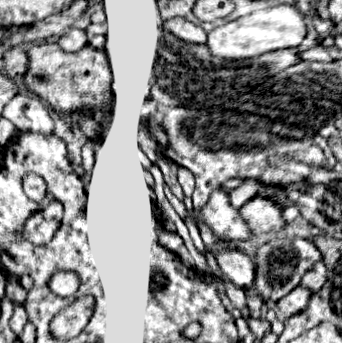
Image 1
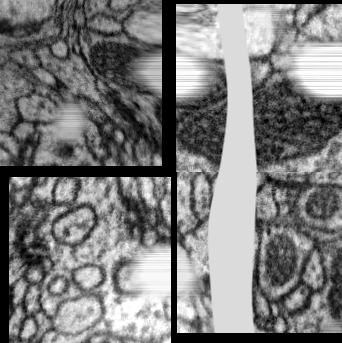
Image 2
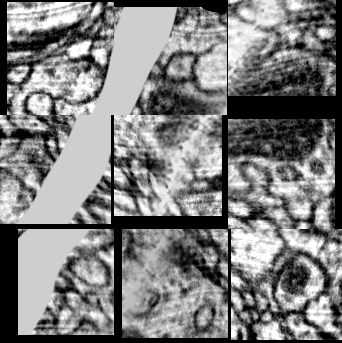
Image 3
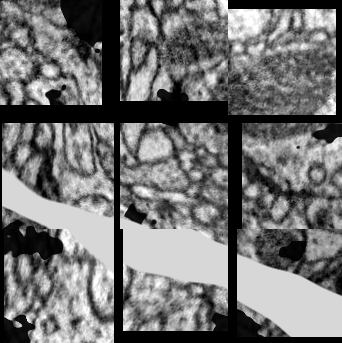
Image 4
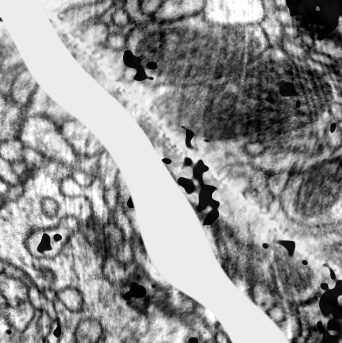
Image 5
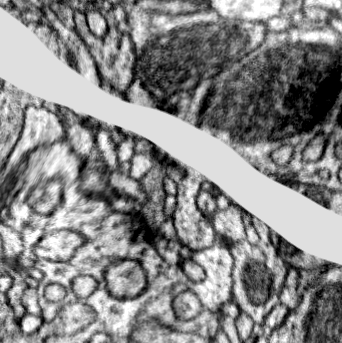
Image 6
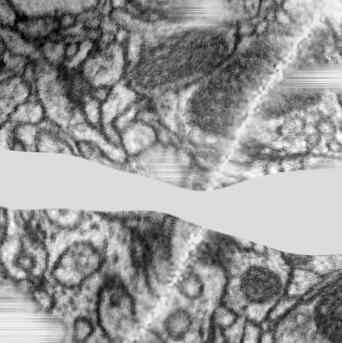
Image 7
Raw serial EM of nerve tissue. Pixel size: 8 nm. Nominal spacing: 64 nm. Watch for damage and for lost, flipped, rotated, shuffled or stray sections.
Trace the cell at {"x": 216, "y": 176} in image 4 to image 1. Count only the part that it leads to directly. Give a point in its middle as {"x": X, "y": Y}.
{"x": 222, "y": 221}

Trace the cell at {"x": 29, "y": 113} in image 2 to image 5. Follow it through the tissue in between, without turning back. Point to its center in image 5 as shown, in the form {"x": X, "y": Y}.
{"x": 39, "y": 133}

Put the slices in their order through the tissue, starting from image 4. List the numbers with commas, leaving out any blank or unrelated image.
4, 7, 6, 2, 1, 5, 3

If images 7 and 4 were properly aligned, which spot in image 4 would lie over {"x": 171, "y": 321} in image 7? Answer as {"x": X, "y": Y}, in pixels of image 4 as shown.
{"x": 168, "y": 318}

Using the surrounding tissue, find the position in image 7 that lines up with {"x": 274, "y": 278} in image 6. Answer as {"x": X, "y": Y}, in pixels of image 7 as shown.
{"x": 280, "y": 279}

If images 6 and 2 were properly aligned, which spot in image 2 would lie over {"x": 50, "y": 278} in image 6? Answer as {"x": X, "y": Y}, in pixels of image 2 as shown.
{"x": 60, "y": 267}

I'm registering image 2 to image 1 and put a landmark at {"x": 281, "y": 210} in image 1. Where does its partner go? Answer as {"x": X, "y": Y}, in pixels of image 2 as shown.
{"x": 281, "y": 202}

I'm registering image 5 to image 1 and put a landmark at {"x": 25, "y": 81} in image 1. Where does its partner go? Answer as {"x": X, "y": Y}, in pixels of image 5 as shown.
{"x": 38, "y": 103}

